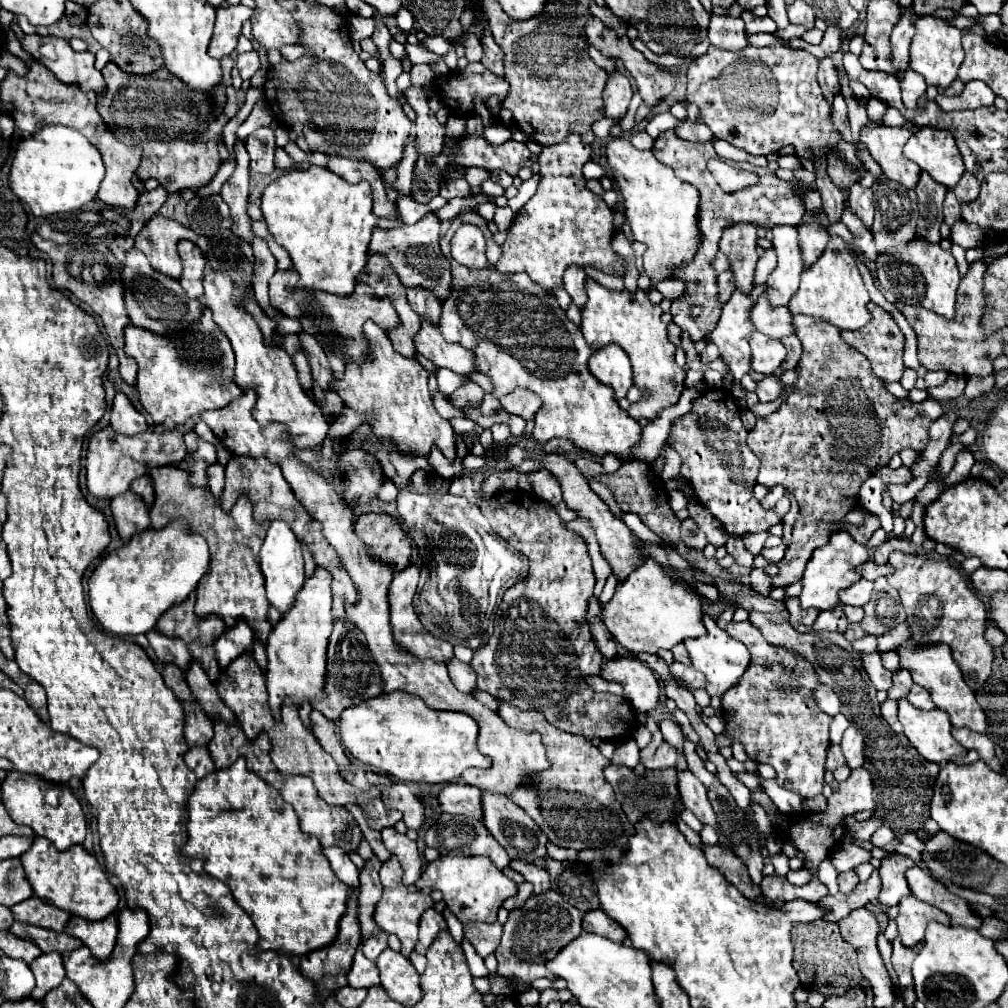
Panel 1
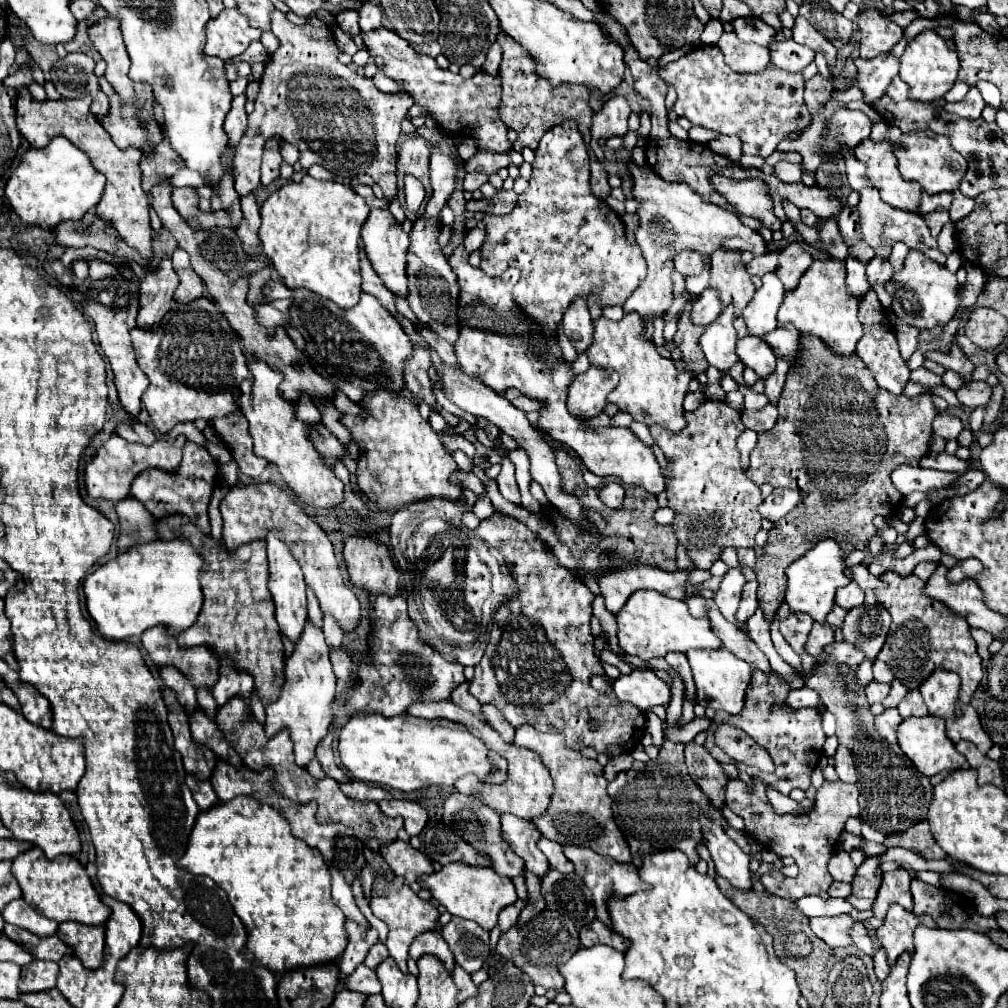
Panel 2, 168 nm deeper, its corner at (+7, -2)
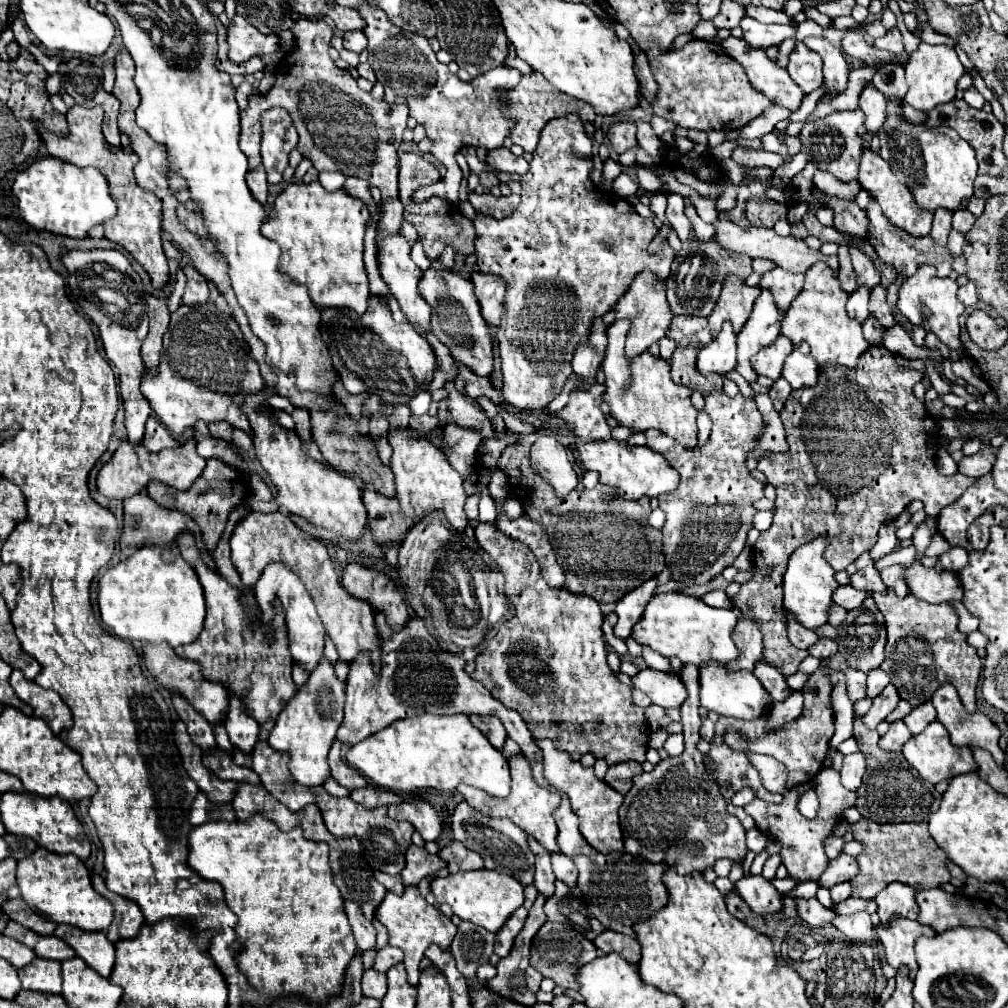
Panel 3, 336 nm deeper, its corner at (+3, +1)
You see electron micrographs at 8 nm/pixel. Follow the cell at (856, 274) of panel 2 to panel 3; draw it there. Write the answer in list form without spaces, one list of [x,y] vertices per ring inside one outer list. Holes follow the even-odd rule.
[[[860,286],[848,298],[848,304],[846,304],[846,312],[850,314],[850,318],[858,320],[860,324],[870,316],[870,312],[868,312],[868,296],[870,296],[870,292],[864,286]]]

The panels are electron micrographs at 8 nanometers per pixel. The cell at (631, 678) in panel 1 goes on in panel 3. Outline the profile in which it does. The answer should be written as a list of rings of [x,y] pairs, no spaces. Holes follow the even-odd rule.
[[[644,668],[632,678],[632,684],[634,688],[646,692],[650,700],[662,708],[680,708],[686,700],[686,688],[678,672],[660,672]]]

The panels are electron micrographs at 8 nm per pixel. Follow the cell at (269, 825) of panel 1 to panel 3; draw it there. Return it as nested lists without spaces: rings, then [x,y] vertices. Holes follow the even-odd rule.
[[[256,814],[252,816],[250,820],[244,820],[244,822],[226,822],[226,820],[220,820],[220,822],[206,822],[206,824],[200,824],[196,826],[192,832],[190,832],[190,856],[188,856],[188,864],[192,870],[196,870],[202,878],[206,880],[216,880],[222,888],[224,888],[224,898],[226,898],[226,904],[230,906],[230,910],[238,916],[238,924],[236,924],[236,942],[234,942],[234,950],[236,950],[236,962],[238,962],[238,970],[248,978],[250,986],[254,986],[256,990],[262,990],[266,992],[266,996],[270,998],[280,998],[280,996],[300,996],[312,1004],[322,1004],[326,1006],[326,1002],[340,994],[342,990],[342,982],[344,982],[344,974],[346,974],[346,968],[350,964],[350,960],[356,956],[356,942],[354,942],[354,936],[350,932],[350,924],[348,924],[348,918],[344,914],[344,900],[340,896],[340,890],[334,886],[332,882],[332,872],[330,872],[330,864],[328,864],[328,846],[322,844],[322,842],[312,842],[312,840],[306,840],[302,836],[302,828],[294,828],[290,832],[282,832],[278,830],[278,826],[270,820],[266,820],[264,816]]]

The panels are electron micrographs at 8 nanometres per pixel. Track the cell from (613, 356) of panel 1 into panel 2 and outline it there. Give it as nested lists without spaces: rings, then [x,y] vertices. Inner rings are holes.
[[[594,365],[574,377],[568,393],[568,409],[578,417],[596,417],[608,405],[608,395],[618,385],[618,373],[602,373]]]

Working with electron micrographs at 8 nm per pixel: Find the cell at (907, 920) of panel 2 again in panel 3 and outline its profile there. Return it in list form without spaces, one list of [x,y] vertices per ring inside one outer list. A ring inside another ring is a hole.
[[[892,918],[888,926],[878,926],[876,928],[880,942],[884,944],[886,950],[886,960],[892,968],[906,966],[910,970],[910,980],[914,980],[918,964],[914,958],[914,942],[918,936],[934,936],[936,932],[930,926],[922,926],[916,920],[908,918]]]

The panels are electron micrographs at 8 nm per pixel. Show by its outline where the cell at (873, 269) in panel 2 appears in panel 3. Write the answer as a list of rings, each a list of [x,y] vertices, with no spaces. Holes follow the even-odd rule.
[[[876,286],[870,292],[870,316],[874,316],[884,328],[894,326],[894,318],[888,310],[888,304],[886,304],[886,290],[882,286]]]

